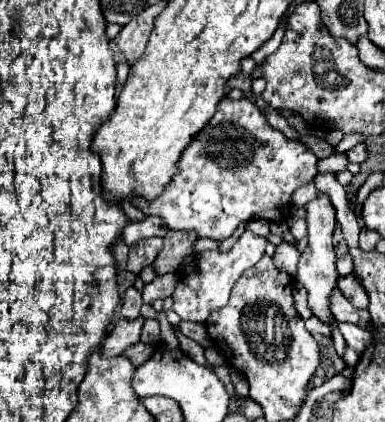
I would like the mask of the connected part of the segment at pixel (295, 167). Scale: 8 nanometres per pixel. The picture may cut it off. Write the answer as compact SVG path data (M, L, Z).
M222 99L218 103L216 115L210 123L200 131L200 135L188 145L182 153L178 167L180 173L172 179L172 183L164 189L164 193L156 201L134 199L134 207L142 209L146 215L158 215L166 221L168 229L180 231L196 231L200 237L210 237L214 241L222 241L232 235L232 231L250 219L266 219L278 221L288 215L292 193L306 181L316 177L316 155L308 151L300 141L284 137L280 131L270 129L262 111L246 99Z

